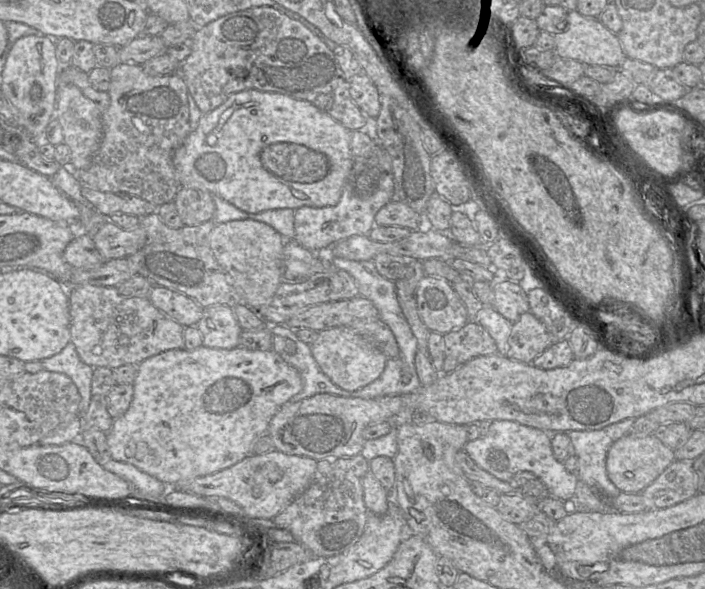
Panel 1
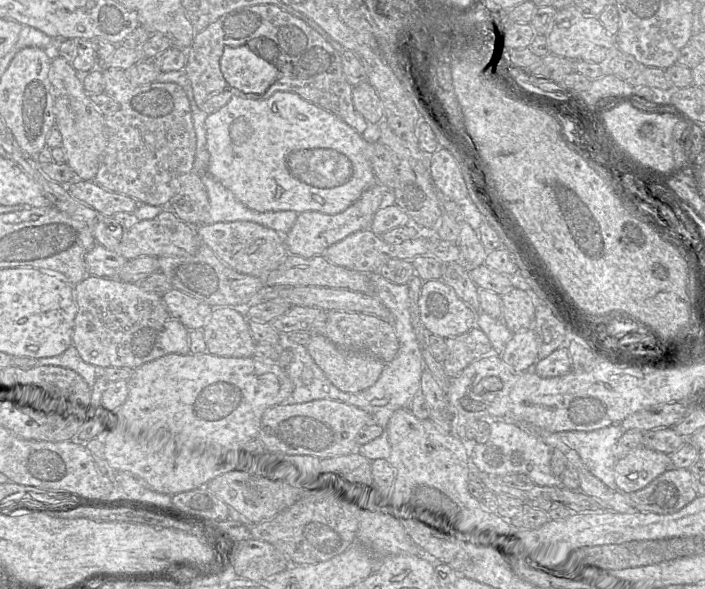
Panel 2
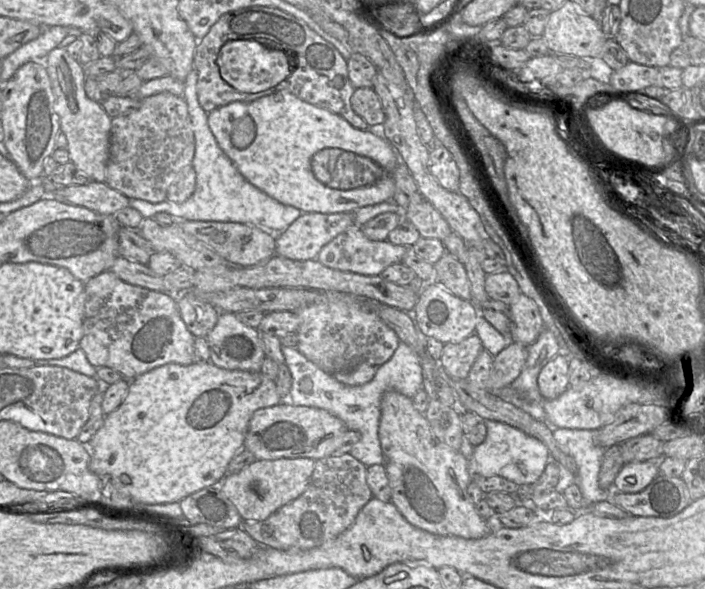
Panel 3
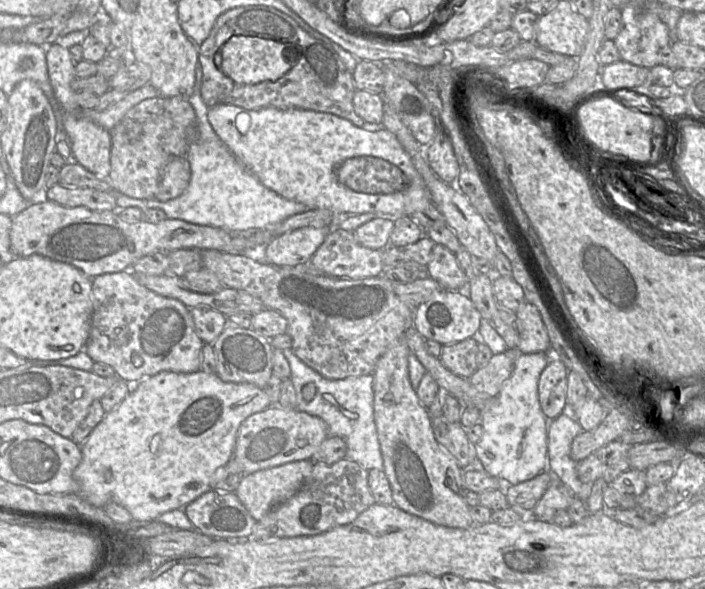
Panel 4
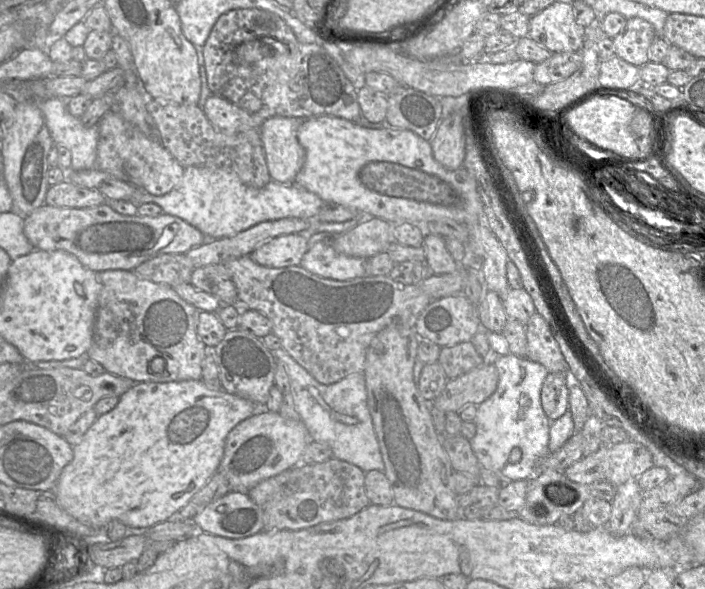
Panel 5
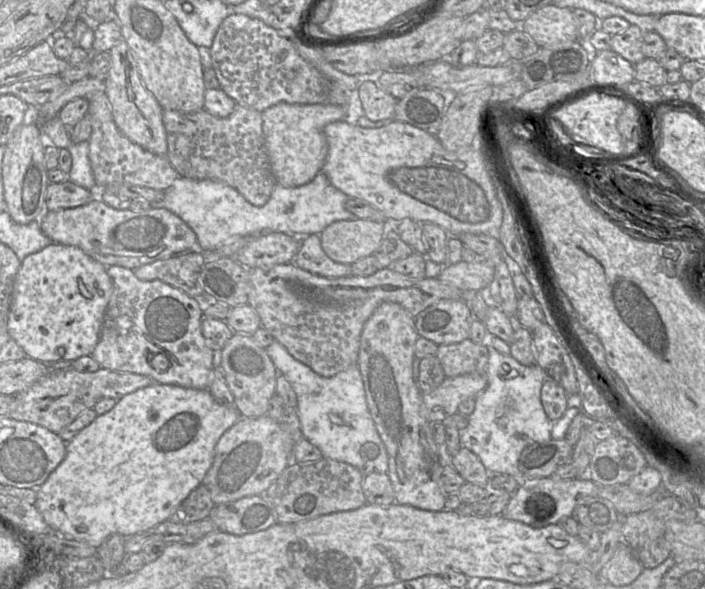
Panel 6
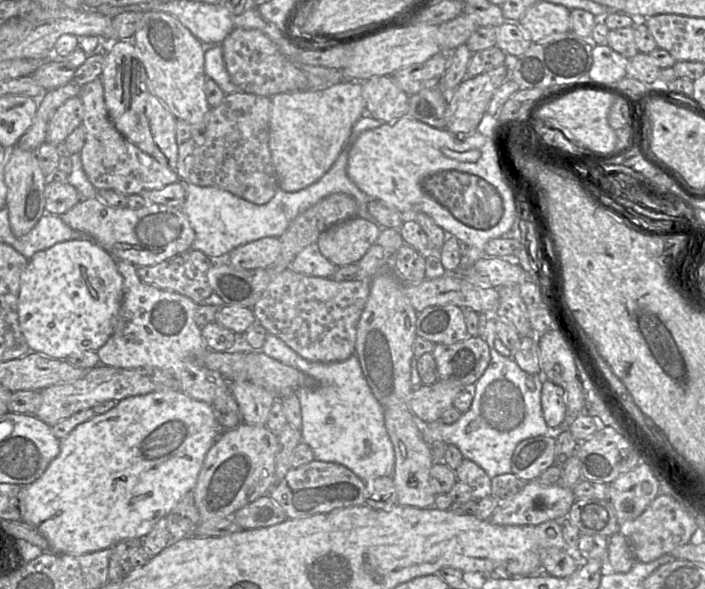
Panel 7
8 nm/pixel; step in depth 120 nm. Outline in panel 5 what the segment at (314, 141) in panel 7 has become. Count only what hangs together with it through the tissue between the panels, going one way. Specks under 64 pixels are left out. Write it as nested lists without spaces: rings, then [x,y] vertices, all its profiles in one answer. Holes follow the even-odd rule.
[[[275,116],[267,118],[260,127],[267,167],[272,180],[294,184],[303,166],[305,151],[297,138],[302,119]]]

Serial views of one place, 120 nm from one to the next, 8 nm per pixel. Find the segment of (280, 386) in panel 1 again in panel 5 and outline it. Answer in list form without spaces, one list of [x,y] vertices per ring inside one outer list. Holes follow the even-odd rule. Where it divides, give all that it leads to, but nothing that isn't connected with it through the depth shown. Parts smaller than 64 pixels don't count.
[[[186,380],[178,382],[141,382],[136,383],[119,399],[111,411],[99,415],[96,421],[84,434],[81,441],[73,446],[73,459],[64,467],[52,491],[58,505],[81,523],[105,528],[111,520],[119,520],[129,528],[149,529],[152,526],[169,520],[175,512],[184,507],[200,491],[218,469],[224,454],[225,440],[229,432],[241,421],[249,418],[259,410],[253,402],[226,391],[209,388],[203,380]]]

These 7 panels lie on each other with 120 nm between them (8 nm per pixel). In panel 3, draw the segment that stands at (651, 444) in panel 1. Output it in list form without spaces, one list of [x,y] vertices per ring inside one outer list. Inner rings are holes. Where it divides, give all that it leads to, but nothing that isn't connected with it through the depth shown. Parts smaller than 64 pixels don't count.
[[[658,461],[625,463],[614,480],[614,490],[622,493],[641,492],[658,473]]]

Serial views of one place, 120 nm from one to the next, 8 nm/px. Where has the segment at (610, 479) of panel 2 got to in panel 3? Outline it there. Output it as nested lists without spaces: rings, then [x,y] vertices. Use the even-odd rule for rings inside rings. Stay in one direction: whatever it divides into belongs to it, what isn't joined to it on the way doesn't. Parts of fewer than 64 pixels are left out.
[[[553,428],[553,436],[560,449],[565,454],[571,456],[576,462],[575,483],[579,486],[585,503],[593,505],[597,502],[608,500],[615,492],[614,483],[610,489],[603,489],[599,486],[598,479],[605,448],[595,444],[594,431],[591,429]]]

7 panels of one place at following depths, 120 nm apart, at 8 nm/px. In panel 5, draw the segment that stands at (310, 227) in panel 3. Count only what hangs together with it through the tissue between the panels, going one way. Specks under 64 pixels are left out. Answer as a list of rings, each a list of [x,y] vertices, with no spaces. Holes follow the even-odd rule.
[[[308,234],[280,235],[257,247],[249,256],[258,264],[281,268],[298,266],[308,249]]]

